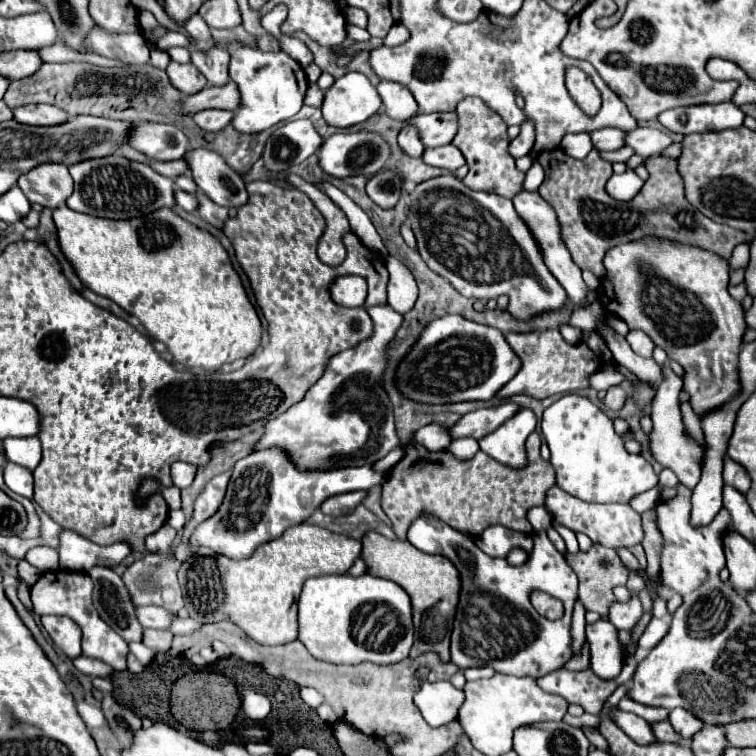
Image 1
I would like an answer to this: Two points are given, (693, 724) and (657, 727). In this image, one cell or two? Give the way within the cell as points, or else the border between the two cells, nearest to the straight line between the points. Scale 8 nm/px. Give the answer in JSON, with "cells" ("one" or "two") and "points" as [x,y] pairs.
{"cells":"two","points":[[668,719],[674,732],[679,737],[682,737],[684,742]]}

